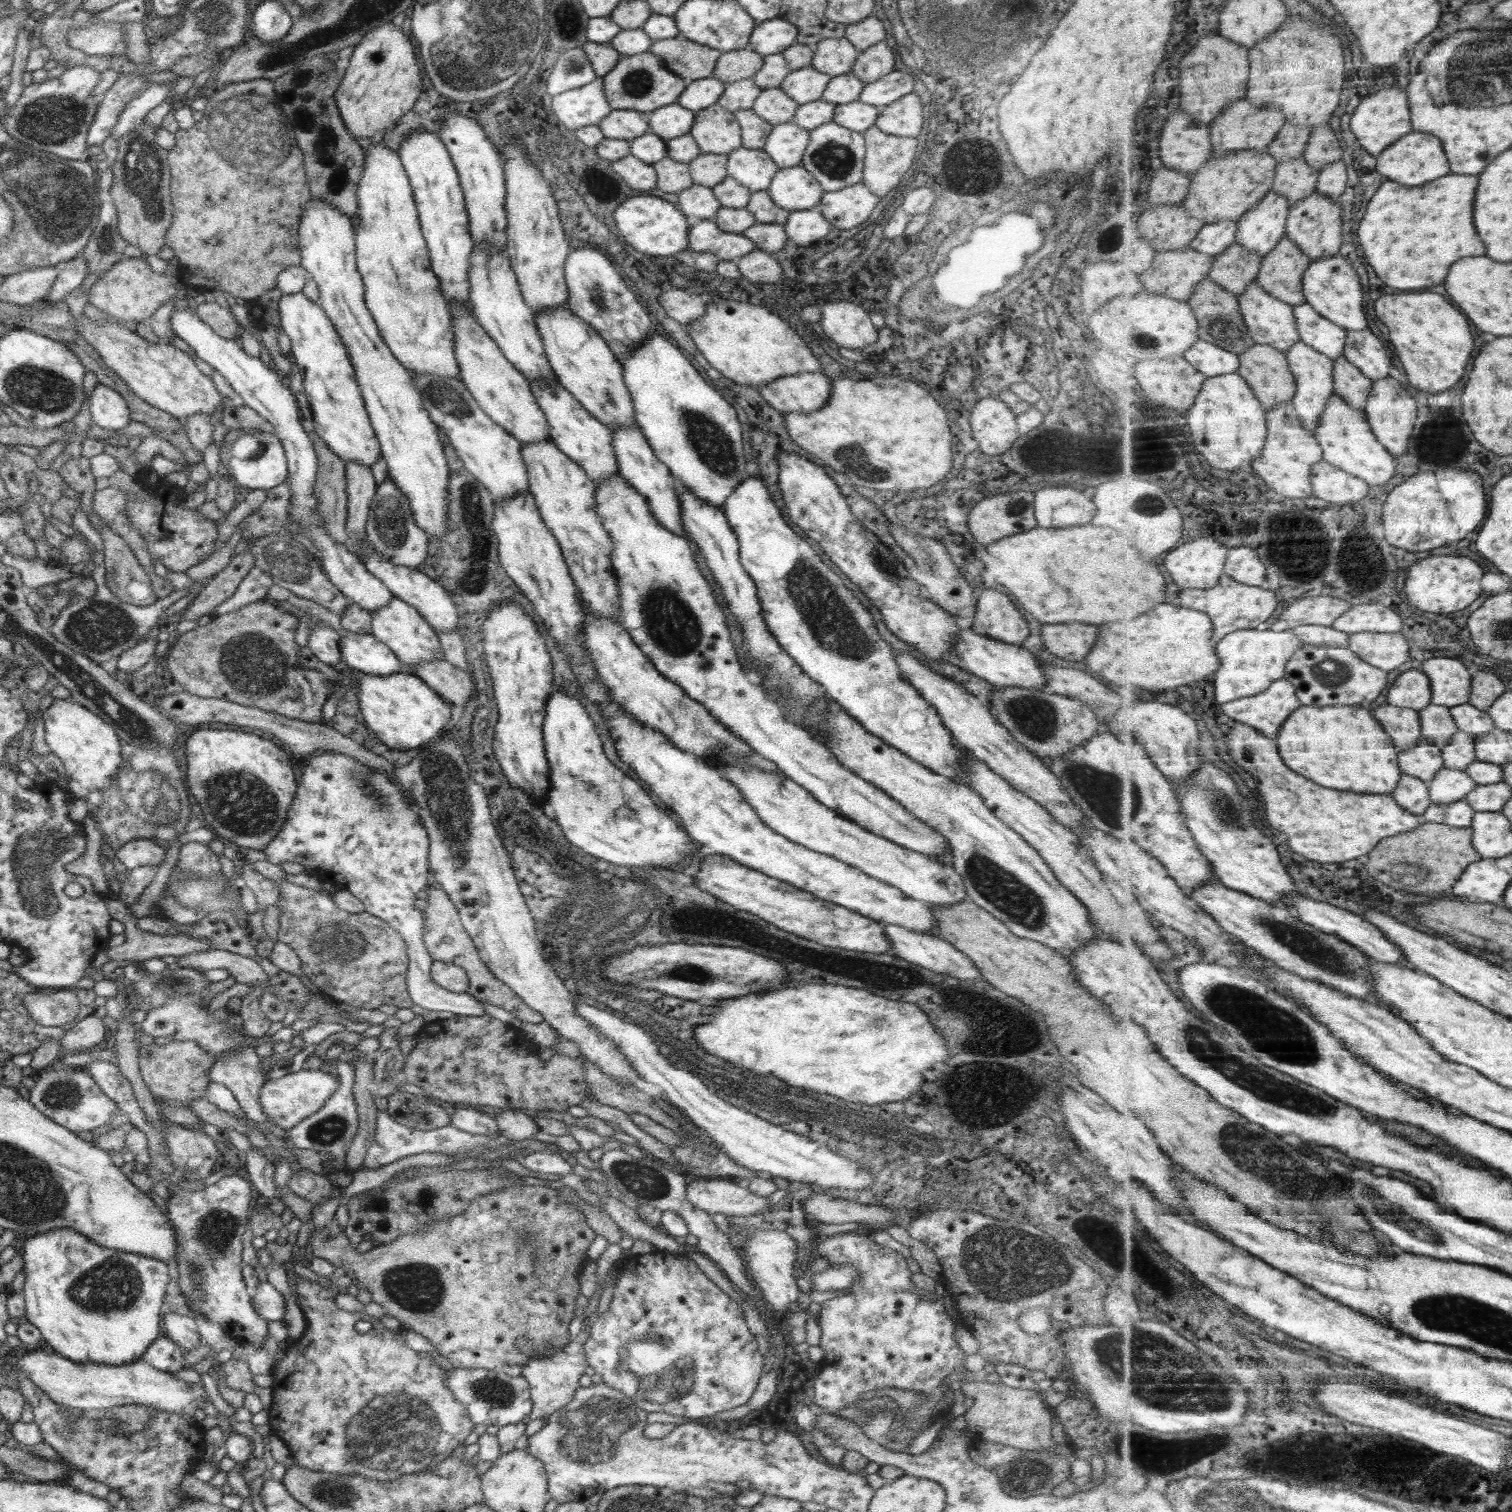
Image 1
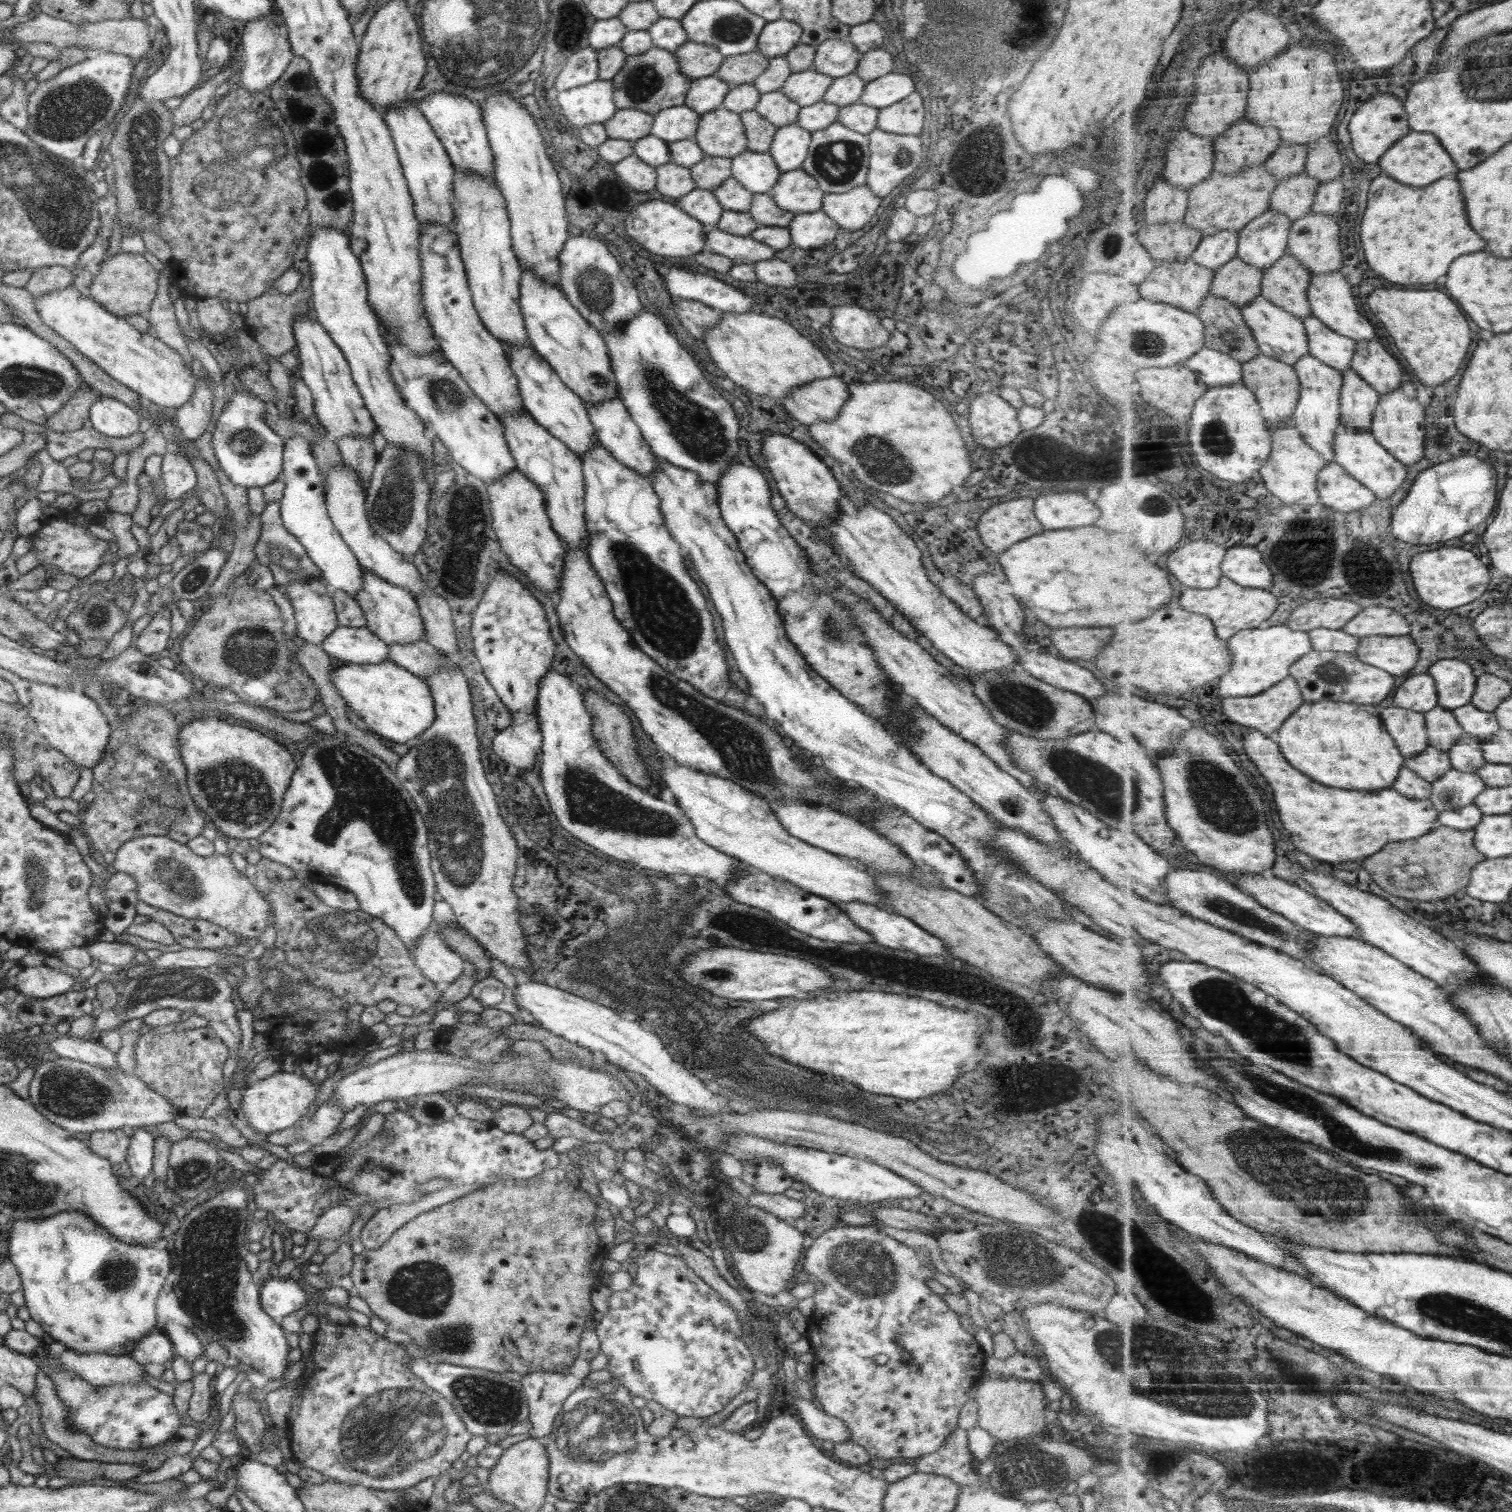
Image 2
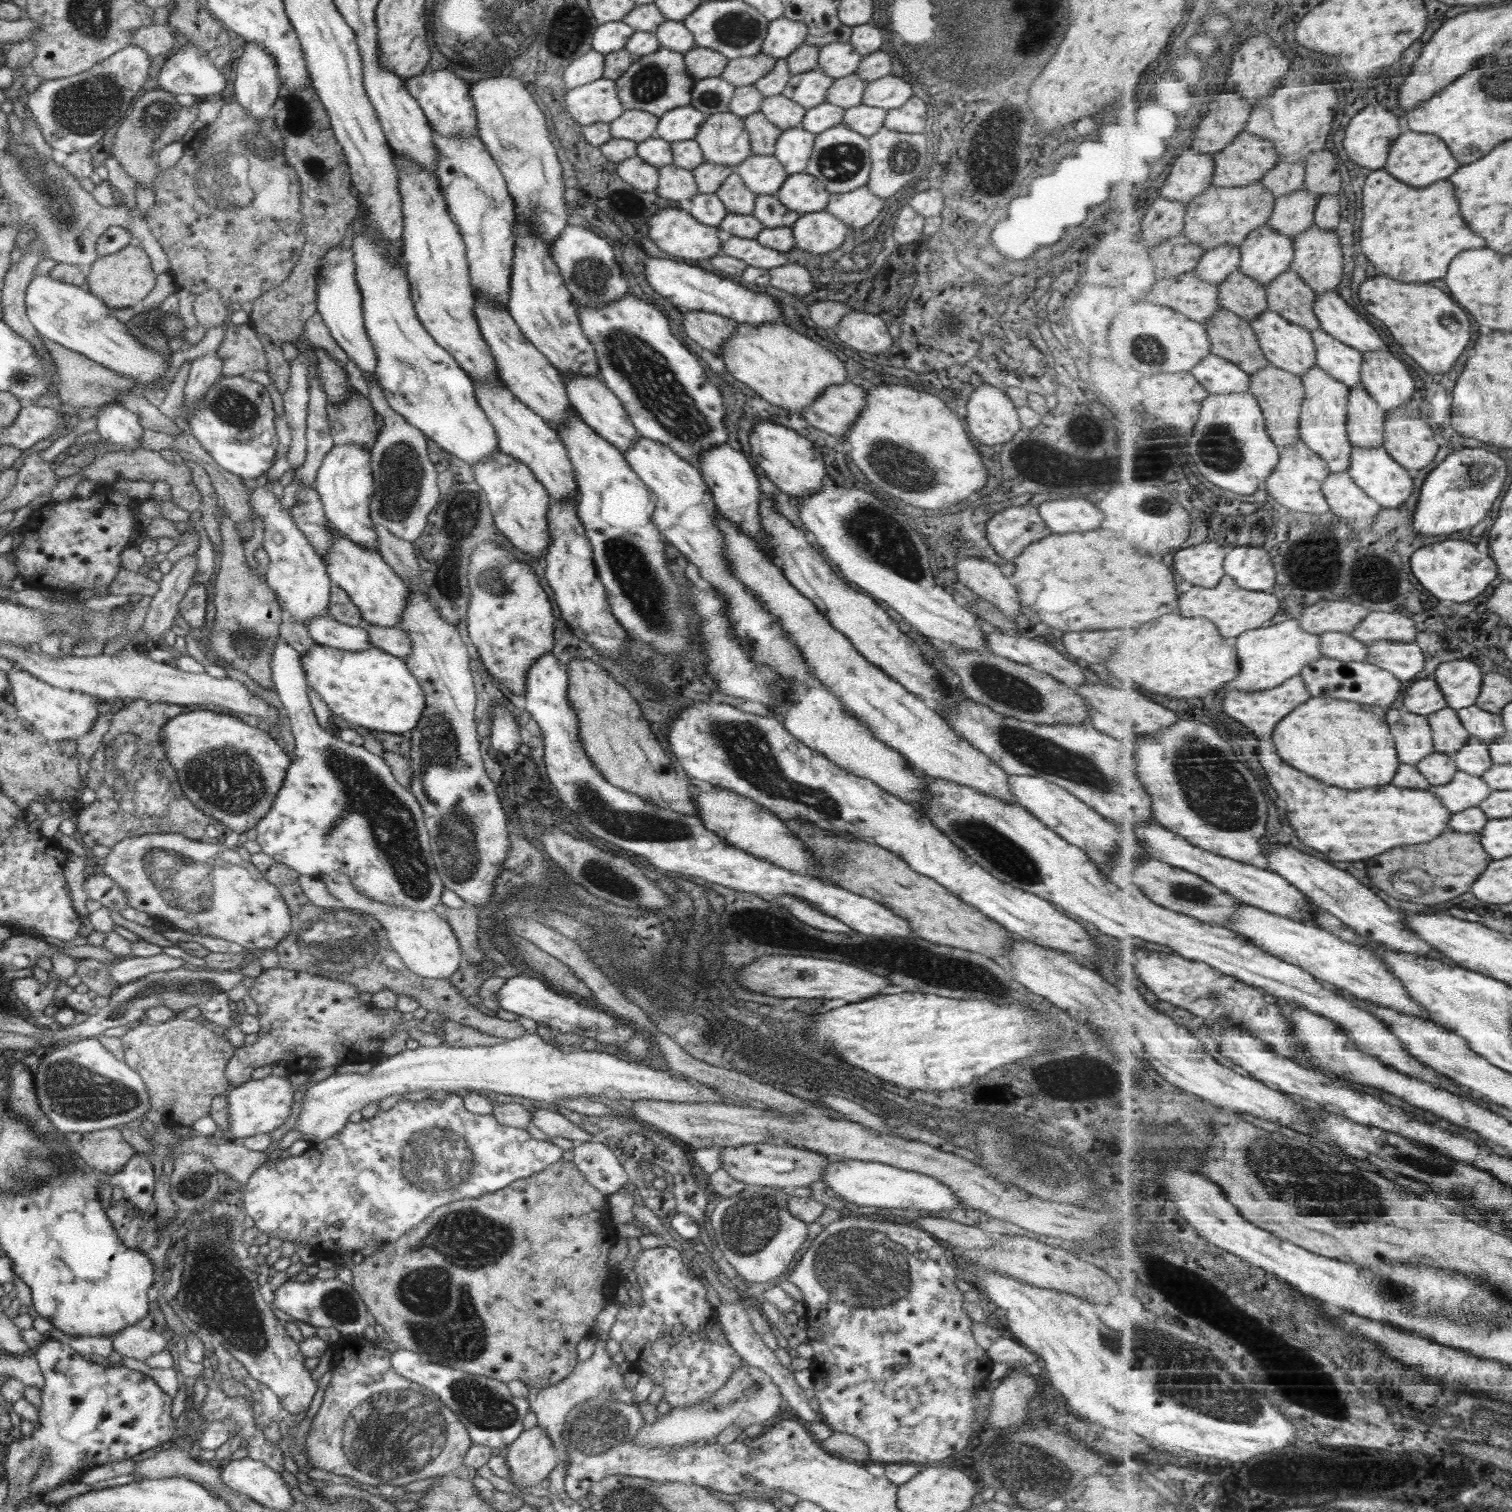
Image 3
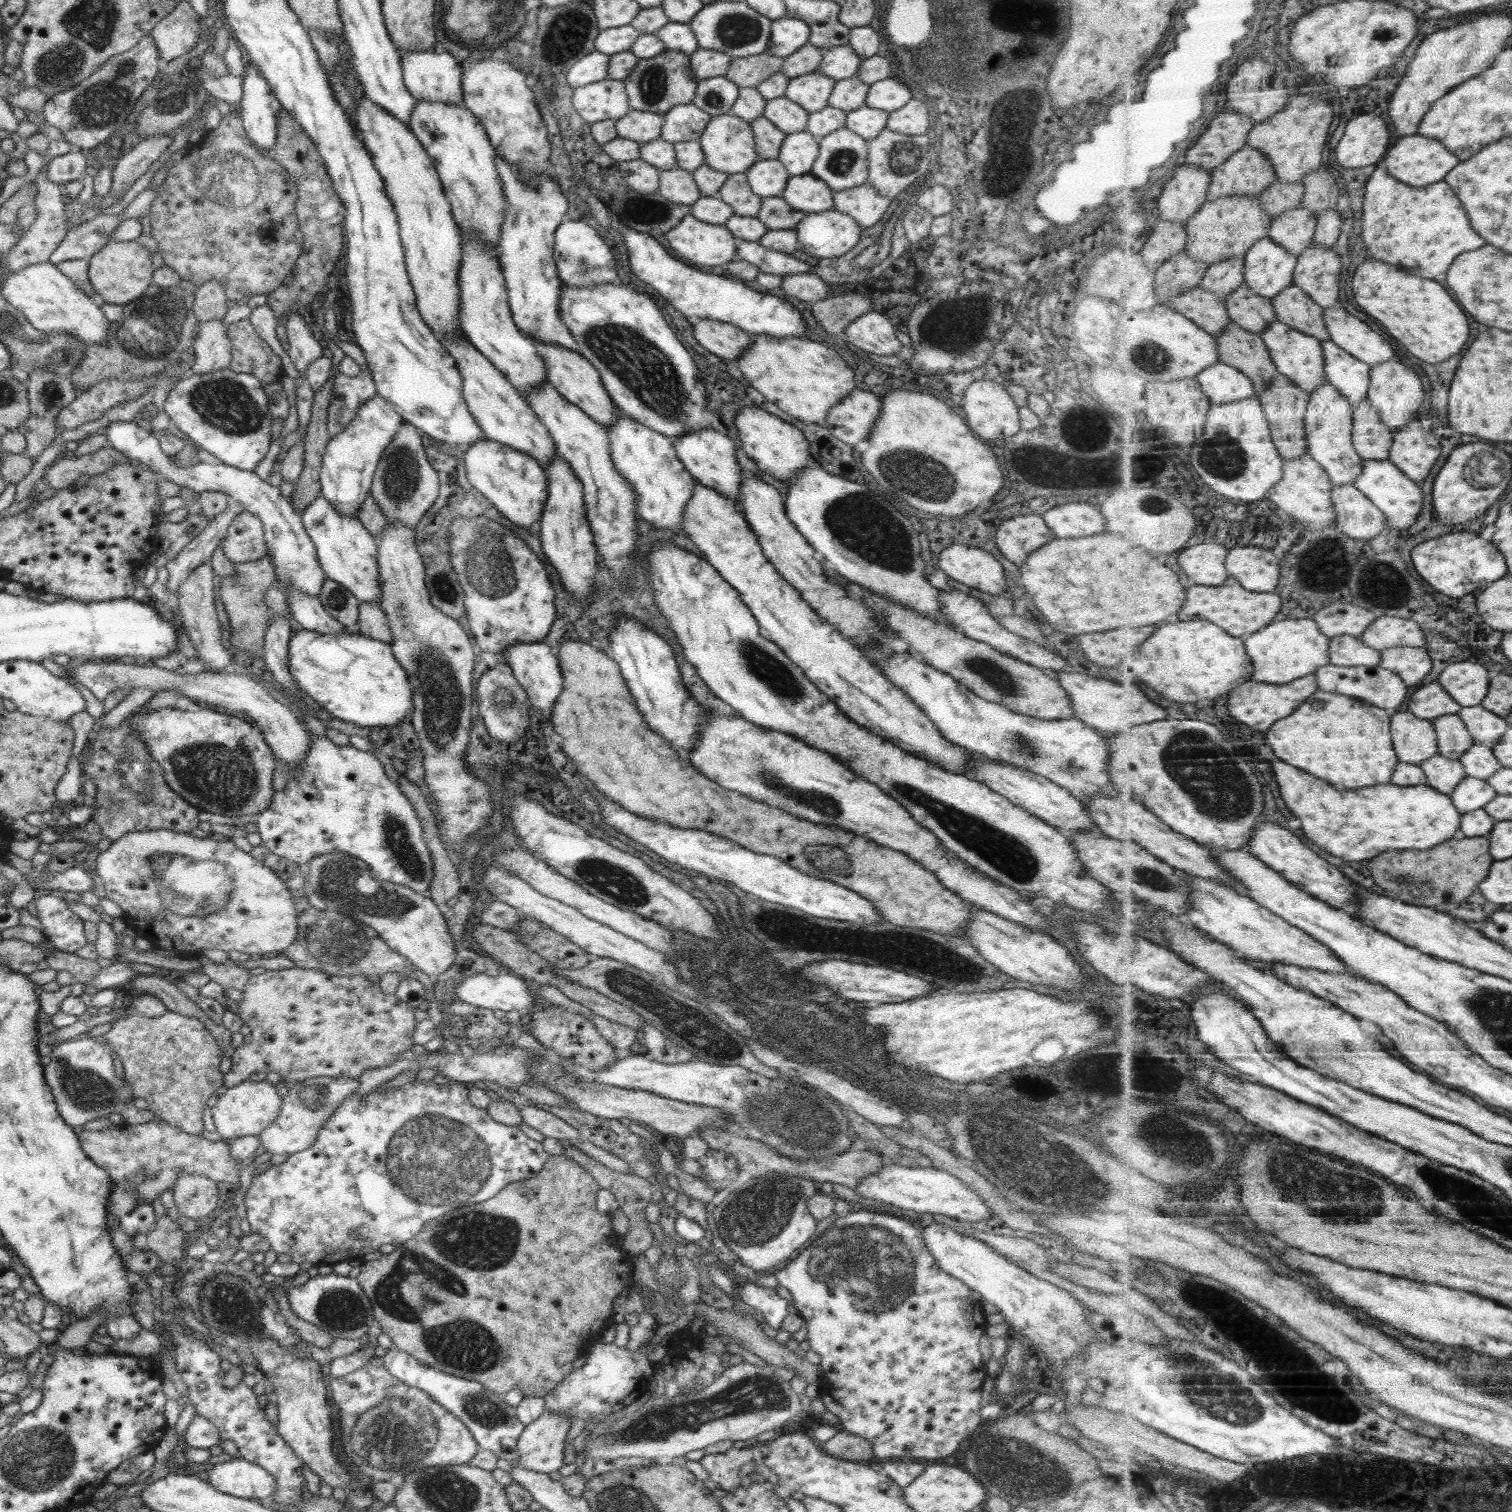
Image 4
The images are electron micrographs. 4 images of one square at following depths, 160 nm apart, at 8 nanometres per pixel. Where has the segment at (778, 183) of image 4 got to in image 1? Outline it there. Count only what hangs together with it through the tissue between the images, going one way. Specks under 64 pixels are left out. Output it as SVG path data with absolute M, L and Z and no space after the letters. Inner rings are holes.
M740 147L727 155L727 173L751 191L766 191L779 166L762 149Z

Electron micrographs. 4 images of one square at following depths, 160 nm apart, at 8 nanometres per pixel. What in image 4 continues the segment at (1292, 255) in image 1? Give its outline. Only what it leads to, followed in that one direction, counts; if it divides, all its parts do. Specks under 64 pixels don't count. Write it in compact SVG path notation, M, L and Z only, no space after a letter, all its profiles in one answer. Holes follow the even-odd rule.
M1296 284L1282 291L1273 300L1279 320L1322 341L1332 338L1324 305L1318 304L1309 292Z

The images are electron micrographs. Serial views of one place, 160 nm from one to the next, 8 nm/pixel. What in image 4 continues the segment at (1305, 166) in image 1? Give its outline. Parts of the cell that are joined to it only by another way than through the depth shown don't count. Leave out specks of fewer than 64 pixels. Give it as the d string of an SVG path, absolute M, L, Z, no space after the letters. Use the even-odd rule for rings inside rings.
M1302 204L1275 218L1270 237L1300 256L1315 243L1318 226L1319 214Z

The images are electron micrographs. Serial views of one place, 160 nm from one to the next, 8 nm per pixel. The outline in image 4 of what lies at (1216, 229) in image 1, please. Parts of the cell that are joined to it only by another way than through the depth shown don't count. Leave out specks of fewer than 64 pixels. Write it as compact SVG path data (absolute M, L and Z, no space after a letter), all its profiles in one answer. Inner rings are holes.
M1242 258L1223 260L1208 269L1201 286L1226 298L1247 282L1245 270L1245 260Z

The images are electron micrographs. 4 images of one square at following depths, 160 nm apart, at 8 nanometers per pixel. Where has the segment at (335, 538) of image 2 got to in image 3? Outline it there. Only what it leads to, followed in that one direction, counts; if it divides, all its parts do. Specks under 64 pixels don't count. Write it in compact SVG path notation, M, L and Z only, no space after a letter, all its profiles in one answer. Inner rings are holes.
M304 487L296 496L297 501L289 508L289 513L316 553L324 558L332 547L332 533L327 525L320 495L314 489Z

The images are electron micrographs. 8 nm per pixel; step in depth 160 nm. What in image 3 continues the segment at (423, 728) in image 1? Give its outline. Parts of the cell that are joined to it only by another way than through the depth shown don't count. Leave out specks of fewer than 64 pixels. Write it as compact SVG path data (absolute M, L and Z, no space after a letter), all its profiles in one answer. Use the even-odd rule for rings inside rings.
M315 644L301 655L306 682L328 708L350 724L392 734L410 734L425 707L417 680L403 659L371 646L368 650L348 652Z

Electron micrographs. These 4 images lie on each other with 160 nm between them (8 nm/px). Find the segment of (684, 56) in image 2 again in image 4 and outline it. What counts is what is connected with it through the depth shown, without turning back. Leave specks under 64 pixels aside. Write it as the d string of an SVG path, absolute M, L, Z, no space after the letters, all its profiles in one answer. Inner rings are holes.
M698 48L689 55L689 62L692 73L700 80L716 76L725 77L732 57L716 50Z

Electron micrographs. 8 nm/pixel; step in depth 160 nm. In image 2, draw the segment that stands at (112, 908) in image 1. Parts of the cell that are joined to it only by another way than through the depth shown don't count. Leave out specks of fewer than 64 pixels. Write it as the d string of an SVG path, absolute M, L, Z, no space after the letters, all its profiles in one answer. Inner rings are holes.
M96 940L89 943L86 948L92 958L101 962L101 966L121 971L135 962L134 956L139 947L131 943Z

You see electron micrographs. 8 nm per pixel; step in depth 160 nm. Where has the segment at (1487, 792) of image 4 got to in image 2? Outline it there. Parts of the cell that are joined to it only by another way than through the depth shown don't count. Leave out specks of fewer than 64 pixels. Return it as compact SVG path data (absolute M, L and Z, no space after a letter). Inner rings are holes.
M1456 768L1433 783L1431 799L1441 813L1471 805L1489 784L1478 773Z

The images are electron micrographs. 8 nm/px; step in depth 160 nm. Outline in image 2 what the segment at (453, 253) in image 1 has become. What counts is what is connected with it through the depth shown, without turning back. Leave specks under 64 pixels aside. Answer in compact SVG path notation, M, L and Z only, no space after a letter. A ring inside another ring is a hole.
M402 102L399 106L386 109L385 122L391 132L396 147L403 175L414 204L415 217L418 222L437 222L450 227L453 222L452 202L454 201L455 168L450 157L430 127L423 112L411 104Z

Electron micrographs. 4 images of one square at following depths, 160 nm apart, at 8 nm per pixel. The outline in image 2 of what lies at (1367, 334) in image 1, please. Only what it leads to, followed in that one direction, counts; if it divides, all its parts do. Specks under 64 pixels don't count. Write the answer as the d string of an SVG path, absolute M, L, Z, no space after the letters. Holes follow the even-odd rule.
M1359 340L1352 367L1356 369L1364 380L1374 388L1379 389L1382 396L1402 388L1404 370L1402 364L1396 360L1384 344L1378 340Z

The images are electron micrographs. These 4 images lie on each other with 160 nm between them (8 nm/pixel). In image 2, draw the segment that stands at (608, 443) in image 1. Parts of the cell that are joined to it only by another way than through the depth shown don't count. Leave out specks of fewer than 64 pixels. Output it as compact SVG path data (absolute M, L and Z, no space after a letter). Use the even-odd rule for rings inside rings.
M504 344L510 368L518 381L523 407L542 428L561 440L580 458L595 442L599 442L596 429L587 413L584 401L568 388L536 350L520 344Z

